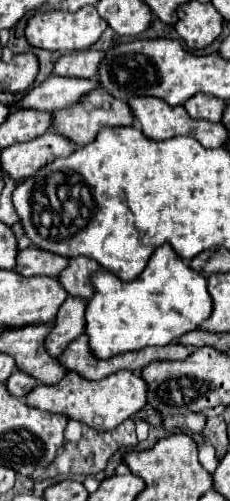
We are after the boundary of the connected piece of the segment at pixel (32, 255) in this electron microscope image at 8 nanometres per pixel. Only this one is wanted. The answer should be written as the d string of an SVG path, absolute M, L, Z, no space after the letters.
M29 246L17 256L17 272L23 276L59 276L69 264L69 258Z

